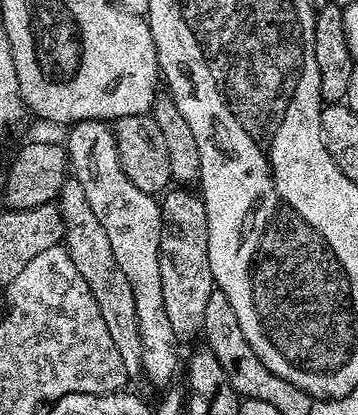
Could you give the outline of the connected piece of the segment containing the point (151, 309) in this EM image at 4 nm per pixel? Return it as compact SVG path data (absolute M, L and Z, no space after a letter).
M81 120L77 124L70 125L68 132L71 133L68 134L67 140L65 139L65 147L73 179L81 182L81 190L85 190L85 198L93 209L93 214L97 214L97 222L101 222L105 234L109 234L109 246L113 246L113 258L117 258L117 266L121 266L125 278L129 278L129 286L133 286L133 302L137 304L137 324L141 330L144 375L153 384L170 385L174 381L171 379L174 378L175 371L178 368L180 371L181 360L179 364L179 356L175 353L177 341L173 334L173 325L169 323L165 311L165 297L161 291L161 266L159 265L159 247L161 246L160 201L152 193L137 190L137 186L133 186L133 182L129 182L117 154L115 129L110 123L101 120Z

